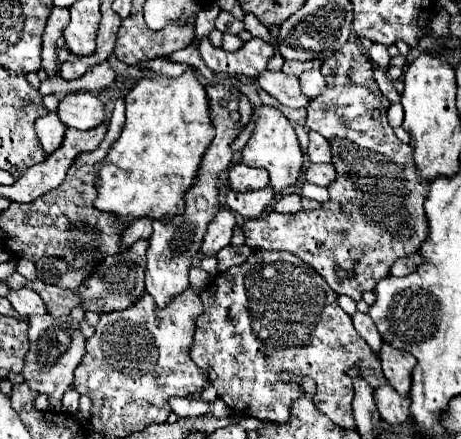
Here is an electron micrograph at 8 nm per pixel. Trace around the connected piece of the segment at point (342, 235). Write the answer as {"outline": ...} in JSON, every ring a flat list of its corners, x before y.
{"outline":[[345,43,337,55,323,61,321,71,327,79,327,89,307,107,307,127,323,135,331,145,333,165,337,171,335,181,327,187,331,197,315,211,297,211,285,215,269,211,263,217,245,221,243,229,247,233,249,247,291,251,307,265,311,265,335,293,345,293,359,301,363,291,373,291,375,285,389,275,391,265,397,259,417,253,421,243,427,241,429,223,423,211,423,199,427,197,429,181,417,173,411,145,401,143,393,133,393,127,387,121,387,109,391,101,379,91,379,85,373,79,373,63,359,49,359,43]]}

